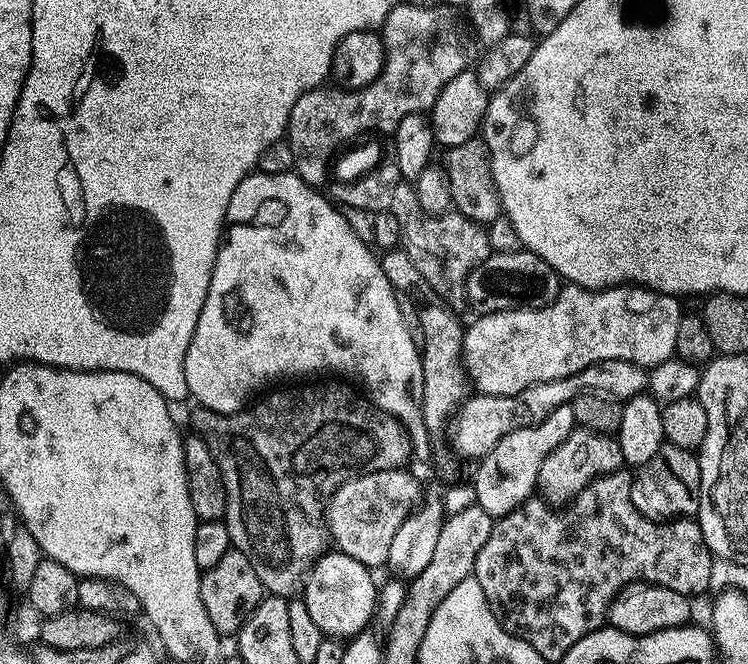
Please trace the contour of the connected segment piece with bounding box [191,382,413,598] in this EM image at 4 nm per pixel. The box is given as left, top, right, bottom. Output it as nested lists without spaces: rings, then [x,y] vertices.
[[[312,382],[285,392],[269,391],[265,400],[257,399],[239,412],[222,414],[199,406],[193,407],[192,412],[191,431],[206,442],[214,462],[218,462],[218,470],[222,470],[222,482],[226,482],[223,522],[230,530],[232,546],[250,558],[250,566],[254,566],[265,593],[285,598],[295,597],[303,589],[309,572],[329,551],[326,505],[333,494],[355,476],[404,468],[408,456],[413,455],[407,429],[351,383],[308,383]]]

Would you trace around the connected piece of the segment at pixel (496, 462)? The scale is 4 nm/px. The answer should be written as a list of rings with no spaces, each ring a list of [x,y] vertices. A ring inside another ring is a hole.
[[[571,404],[558,406],[554,414],[550,414],[542,422],[534,426],[526,426],[522,430],[514,430],[514,434],[506,434],[490,454],[479,457],[476,468],[476,502],[493,518],[510,514],[520,504],[533,499],[537,491],[538,470],[542,470],[542,462],[550,450],[562,446],[566,438],[578,427]]]

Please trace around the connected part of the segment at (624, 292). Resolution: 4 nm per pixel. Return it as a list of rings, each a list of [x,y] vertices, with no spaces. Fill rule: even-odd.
[[[565,283],[555,302],[544,308],[515,308],[509,312],[480,314],[472,325],[467,325],[464,334],[464,365],[475,391],[485,396],[518,394],[518,390],[526,390],[538,382],[573,376],[586,370],[586,366],[603,360],[634,362],[638,367],[650,370],[676,355],[674,341],[682,315],[680,304],[677,297],[639,286],[593,290]]]

